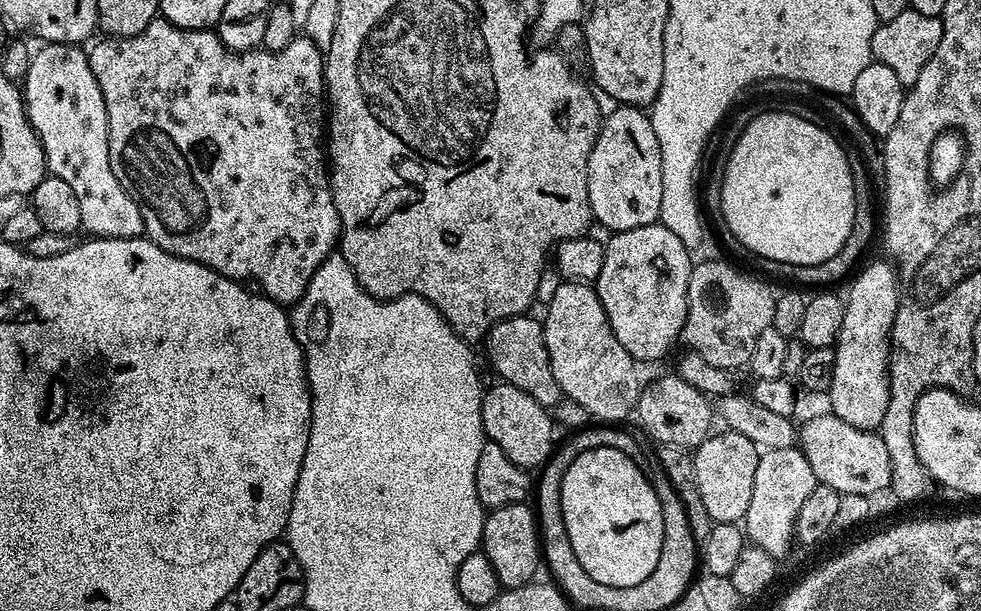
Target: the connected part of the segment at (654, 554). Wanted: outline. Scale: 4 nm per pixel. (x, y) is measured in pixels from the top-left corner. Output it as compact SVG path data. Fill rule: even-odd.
M587 448L585 452L576 453L562 478L560 516L564 519L564 532L570 534L570 546L574 546L578 562L582 562L582 570L586 570L594 582L625 588L638 586L638 582L646 582L646 578L654 574L664 545L662 506L648 477L631 456L616 448Z

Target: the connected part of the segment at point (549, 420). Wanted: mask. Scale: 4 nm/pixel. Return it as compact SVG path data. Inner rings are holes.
M496 382L489 392L487 389L483 393L480 409L485 437L491 443L502 446L502 454L506 454L510 462L525 470L536 470L548 463L548 458L554 451L554 443L552 444L554 420L549 409L534 402L534 398L526 394L526 390L518 390L518 386Z

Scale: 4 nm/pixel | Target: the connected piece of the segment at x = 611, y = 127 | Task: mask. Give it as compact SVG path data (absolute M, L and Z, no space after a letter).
M629 106L613 108L609 116L607 113L603 117L600 132L592 147L588 163L588 189L593 221L615 234L659 221L662 206L662 154L658 146L658 134L654 134L652 118L647 111Z

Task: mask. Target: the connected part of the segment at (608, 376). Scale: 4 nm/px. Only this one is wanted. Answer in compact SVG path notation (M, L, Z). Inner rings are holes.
M560 282L560 285L552 292L552 301L548 304L548 313L542 316L542 323L544 326L544 341L546 342L546 350L550 354L550 366L554 370L554 378L558 378L558 386L561 393L574 399L579 405L584 406L592 418L600 422L624 422L624 419L629 415L633 415L636 400L640 397L640 389L642 387L642 380L636 377L636 368L638 368L637 361L632 359L631 354L622 346L622 342L618 342L618 338L614 334L614 330L610 326L610 322L606 318L606 310L602 306L602 302L598 298L595 287L588 282Z

